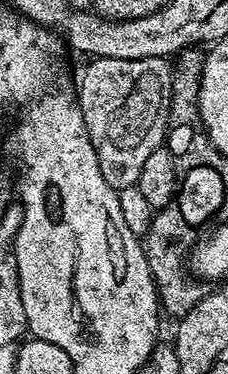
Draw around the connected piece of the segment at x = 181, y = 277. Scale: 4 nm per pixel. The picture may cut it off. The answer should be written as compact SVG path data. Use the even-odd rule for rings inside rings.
M175 194L171 204L156 211L151 228L143 238L145 255L151 268L153 281L157 286L160 307L167 313L180 318L202 299L206 289L198 279L195 279L187 269L186 256L192 251L196 243L197 234L204 226L200 222L191 222L186 218L181 208L181 198ZM157 226L161 226L161 234L157 234ZM185 255L185 258L184 258Z

